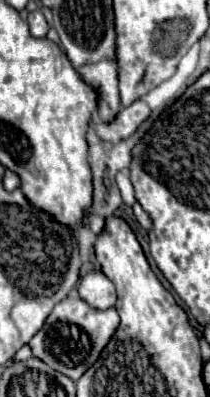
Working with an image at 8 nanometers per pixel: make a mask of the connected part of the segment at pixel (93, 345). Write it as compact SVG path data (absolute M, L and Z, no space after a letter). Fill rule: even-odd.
M67 297L47 317L43 329L39 329L33 339L29 341L29 347L33 351L33 357L41 359L55 371L67 375L69 379L77 381L99 357L105 343L111 339L113 331L117 329L117 311L105 309L105 311L93 311L85 301L79 297Z

